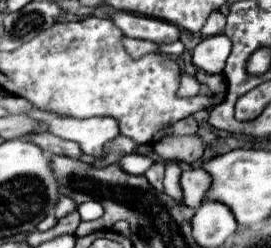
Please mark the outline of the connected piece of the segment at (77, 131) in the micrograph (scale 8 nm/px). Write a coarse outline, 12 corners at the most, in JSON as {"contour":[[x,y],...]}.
{"contour":[[43,110],[29,116],[55,136],[99,156],[119,136],[111,118],[75,120]]}

